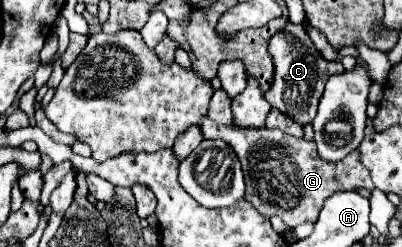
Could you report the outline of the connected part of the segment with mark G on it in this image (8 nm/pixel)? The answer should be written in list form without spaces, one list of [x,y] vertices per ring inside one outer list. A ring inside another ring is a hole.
[[[208,116],[200,118],[200,128],[204,138],[222,138],[238,154],[246,180],[244,200],[266,218],[280,216],[288,228],[302,222],[316,222],[316,210],[322,210],[324,200],[338,190],[374,190],[370,174],[360,162],[358,150],[352,150],[340,162],[328,162],[318,156],[314,140],[296,138],[278,128],[242,128],[236,124],[224,126],[216,124]]]

